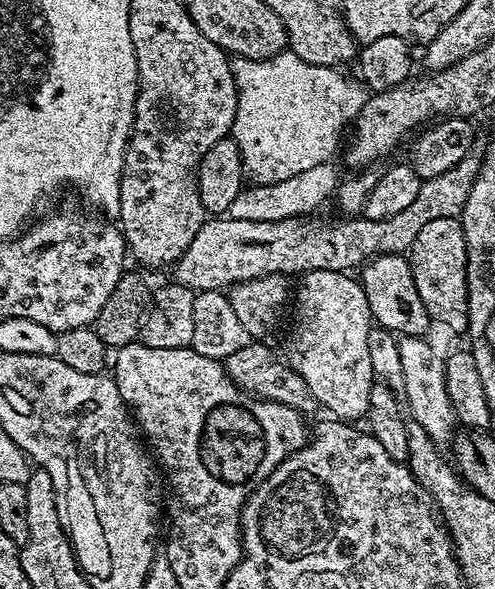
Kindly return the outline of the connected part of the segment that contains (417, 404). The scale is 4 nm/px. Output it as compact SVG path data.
M400 336L398 354L402 357L402 379L406 382L407 409L411 419L438 446L444 446L451 441L458 428L454 410L450 406L450 394L446 394L446 366L444 356L424 336Z

